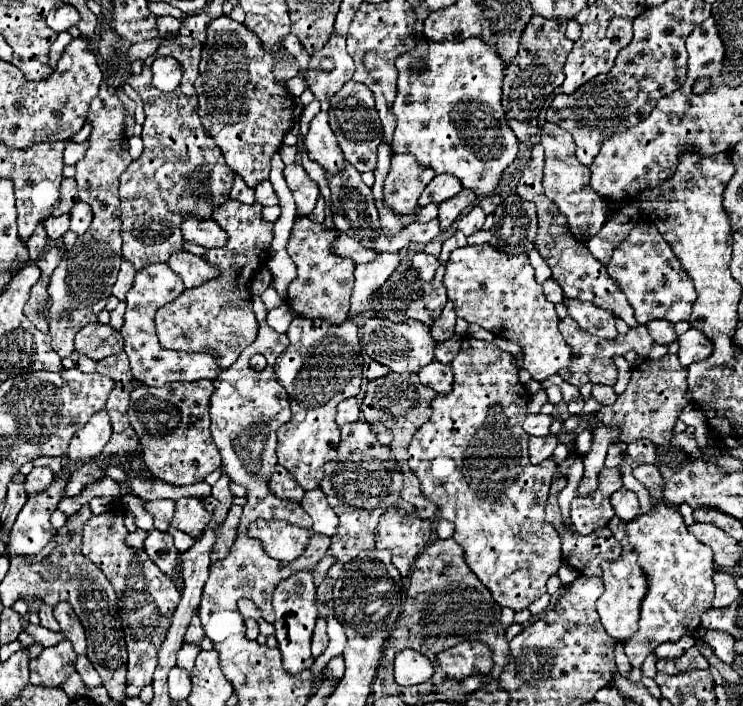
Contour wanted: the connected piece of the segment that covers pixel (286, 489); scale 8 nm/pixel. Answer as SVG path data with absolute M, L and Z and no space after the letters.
M276 464L274 474L268 482L268 488L274 496L278 496L282 500L290 500L290 502L300 502L304 496L304 490L298 486L294 476L286 468L282 468L280 464Z

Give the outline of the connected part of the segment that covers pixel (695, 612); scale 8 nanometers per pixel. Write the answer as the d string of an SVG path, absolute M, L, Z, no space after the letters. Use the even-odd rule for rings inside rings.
M662 502L656 504L652 514L638 516L628 522L626 532L628 542L638 554L638 562L648 576L648 596L642 602L640 628L634 636L624 640L630 664L640 668L644 658L654 652L656 646L698 630L702 612L706 612L714 600L714 560L712 550L686 530L686 524L676 508Z

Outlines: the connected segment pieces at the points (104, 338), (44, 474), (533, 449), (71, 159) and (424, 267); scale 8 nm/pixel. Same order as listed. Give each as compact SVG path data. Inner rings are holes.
M90 324L88 328L82 328L76 334L76 350L92 360L102 360L104 356L112 356L116 352L122 352L122 336L116 332L110 324Z
M34 468L30 474L28 474L28 480L24 482L26 486L26 492L32 494L32 492L42 492L50 482L52 482L52 476L54 472L50 468Z
M542 436L542 438L530 438L528 440L528 456L532 464L540 464L542 460L550 458L550 454L554 452L558 440L556 436Z
M82 142L82 144L66 144L66 148L64 148L64 164L66 166L74 166L78 160L80 160L80 156L84 156L84 152L86 152L86 148L88 148L88 142Z
M418 252L412 258L412 268L418 272L420 280L426 280L428 282L428 280L434 278L434 274L438 270L438 258L436 256L430 256L426 252Z

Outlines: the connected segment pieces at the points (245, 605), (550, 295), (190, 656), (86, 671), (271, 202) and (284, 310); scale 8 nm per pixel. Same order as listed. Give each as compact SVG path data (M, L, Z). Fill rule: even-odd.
M242 598L242 600L238 602L238 610L240 610L240 614L242 614L244 618L254 618L254 620L260 618L260 608L258 608L252 600L248 600L248 598Z
M552 278L544 282L544 296L546 296L546 300L550 300L552 304L558 304L558 302L564 300L564 294L560 292L560 286L558 286Z
M184 644L180 650L178 650L178 666L188 670L192 674L192 668L194 668L194 660L198 656L200 648L196 644Z
M78 656L76 658L76 672L80 674L80 678L84 680L84 684L88 688L100 686L100 676L98 676L98 672L94 670L94 666L90 664L90 660L86 656Z
M264 180L256 186L256 202L260 202L262 206L276 206L278 204L278 196L276 196L270 180Z
M284 302L282 306L278 306L278 308L270 310L266 320L268 320L268 324L270 324L276 332L286 332L294 316L296 316L296 312L294 312L294 310Z

